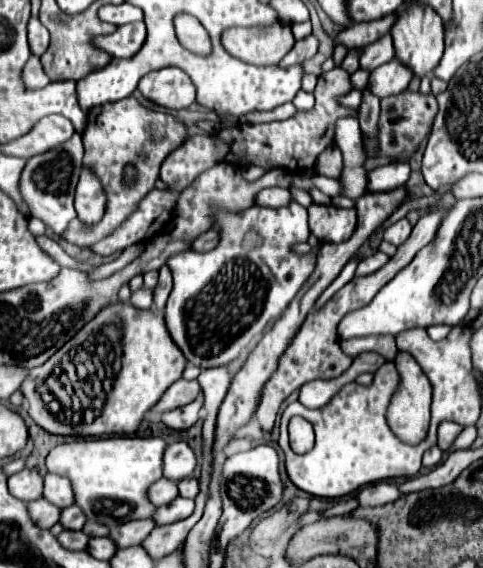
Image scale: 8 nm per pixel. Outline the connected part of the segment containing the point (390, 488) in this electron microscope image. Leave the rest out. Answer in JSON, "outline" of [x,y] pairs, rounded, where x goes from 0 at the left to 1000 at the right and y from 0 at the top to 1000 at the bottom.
{"outline":[[[778,849],[766,856],[754,856],[741,866],[745,891],[795,891],[807,884],[820,884],[832,873],[824,852],[812,849]]]}

